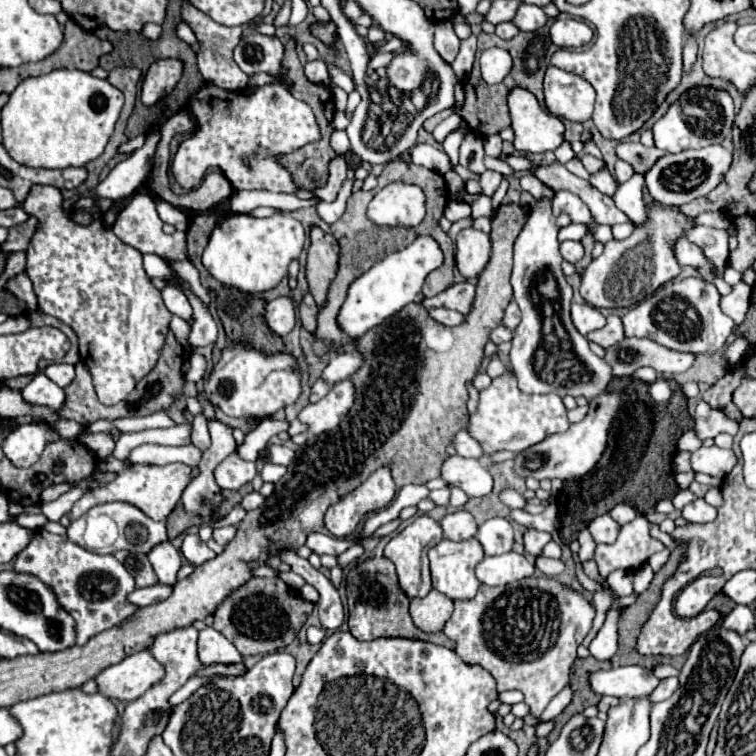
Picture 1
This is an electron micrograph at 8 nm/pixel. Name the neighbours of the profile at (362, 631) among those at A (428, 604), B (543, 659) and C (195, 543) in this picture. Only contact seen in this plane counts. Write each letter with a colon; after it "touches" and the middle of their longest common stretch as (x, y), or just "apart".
A: touches (416, 625)
B: touches (450, 638)
C: apart

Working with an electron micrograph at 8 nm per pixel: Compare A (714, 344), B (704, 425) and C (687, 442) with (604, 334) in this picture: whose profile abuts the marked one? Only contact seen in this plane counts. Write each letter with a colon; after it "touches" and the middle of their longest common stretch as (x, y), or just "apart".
A: touches (623, 325)
B: apart
C: apart

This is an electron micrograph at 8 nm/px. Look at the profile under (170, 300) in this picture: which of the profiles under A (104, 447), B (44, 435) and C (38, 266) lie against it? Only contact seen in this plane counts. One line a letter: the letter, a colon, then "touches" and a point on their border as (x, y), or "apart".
A: apart
B: apart
C: touches (164, 303)

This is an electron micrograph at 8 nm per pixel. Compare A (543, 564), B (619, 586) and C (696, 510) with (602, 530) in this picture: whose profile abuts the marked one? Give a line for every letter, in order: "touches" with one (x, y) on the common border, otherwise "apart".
A: apart
B: apart
C: apart

